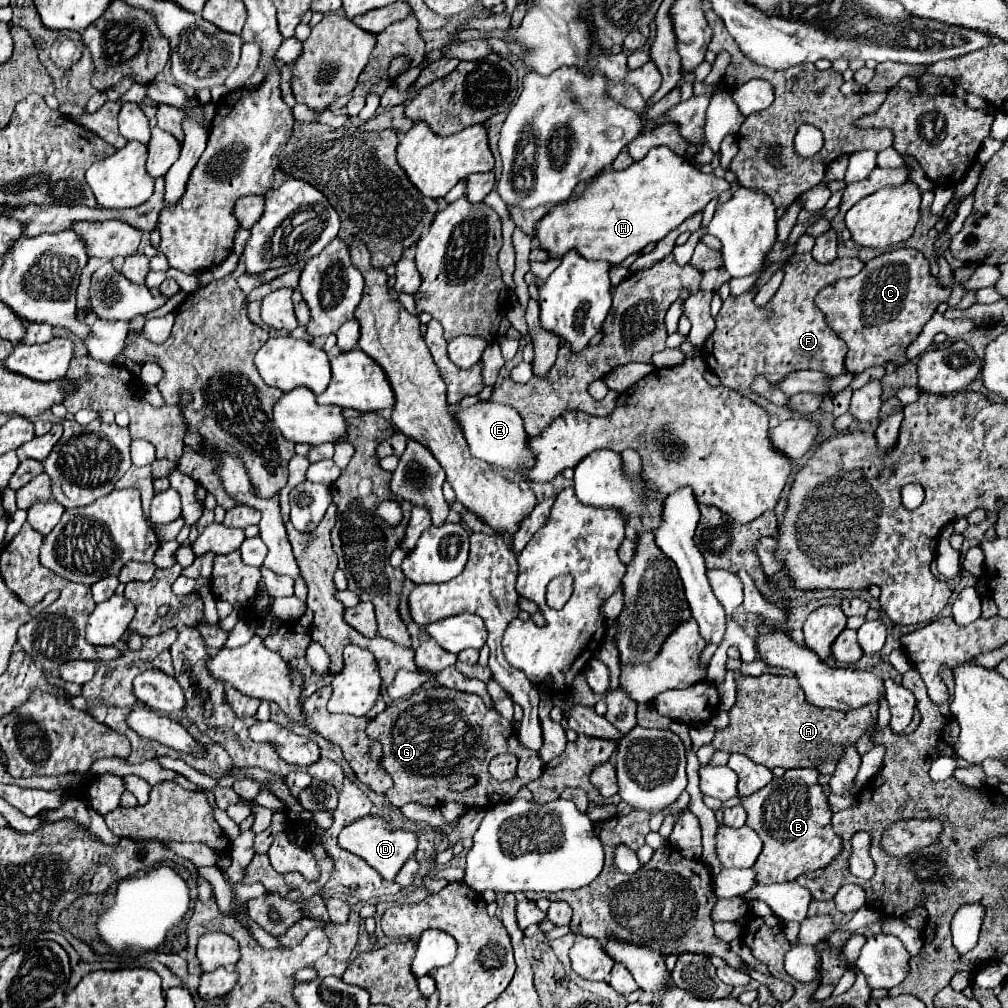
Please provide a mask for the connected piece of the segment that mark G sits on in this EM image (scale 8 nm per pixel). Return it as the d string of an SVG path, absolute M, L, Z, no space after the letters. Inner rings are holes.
M429 687L413 693L405 701L389 705L367 725L367 735L383 747L381 763L393 779L393 787L385 797L395 807L403 807L411 801L433 807L455 801L465 807L487 809L511 801L523 785L543 773L539 753L521 745L513 725L501 717L501 713L487 709L477 695L447 687ZM497 753L515 753L519 757L519 773L515 781L499 783L491 777L487 767ZM469 777L475 777L477 783L461 793L451 789L453 783L461 783Z

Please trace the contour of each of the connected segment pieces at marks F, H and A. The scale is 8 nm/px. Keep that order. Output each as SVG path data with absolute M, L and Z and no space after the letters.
M811 253L789 257L781 287L765 307L753 305L751 291L735 299L729 297L723 303L715 319L717 327L709 337L713 359L709 359L709 341L707 349L705 345L701 347L705 363L729 389L749 389L755 373L765 375L771 383L797 369L817 369L827 375L841 375L845 371L843 359L847 345L827 325L823 313L815 307L814 298L823 285L829 285L841 277L853 277L863 269L863 265L865 263L857 257L835 259L827 265L817 263Z
M655 147L647 153L645 159L635 161L631 167L623 171L607 171L599 179L595 179L587 191L573 203L561 203L553 211L535 225L537 239L541 249L549 253L549 257L561 257L569 249L579 251L585 259L593 261L609 261L611 265L621 263L625 257L639 253L647 243L657 243L665 235L669 235L673 229L677 229L685 219L693 217L695 213L701 213L713 199L719 199L723 191L729 191L731 185L725 179L719 179L715 175L701 173L693 163L689 163L683 157L675 157L671 149Z
M737 673L737 703L729 711L731 721L725 729L715 731L711 745L727 753L743 753L769 769L815 767L823 775L831 775L845 749L855 745L877 721L877 711L877 701L849 711L821 709L807 703L803 689L799 689L793 677L769 673L759 677L741 677L741 673Z

